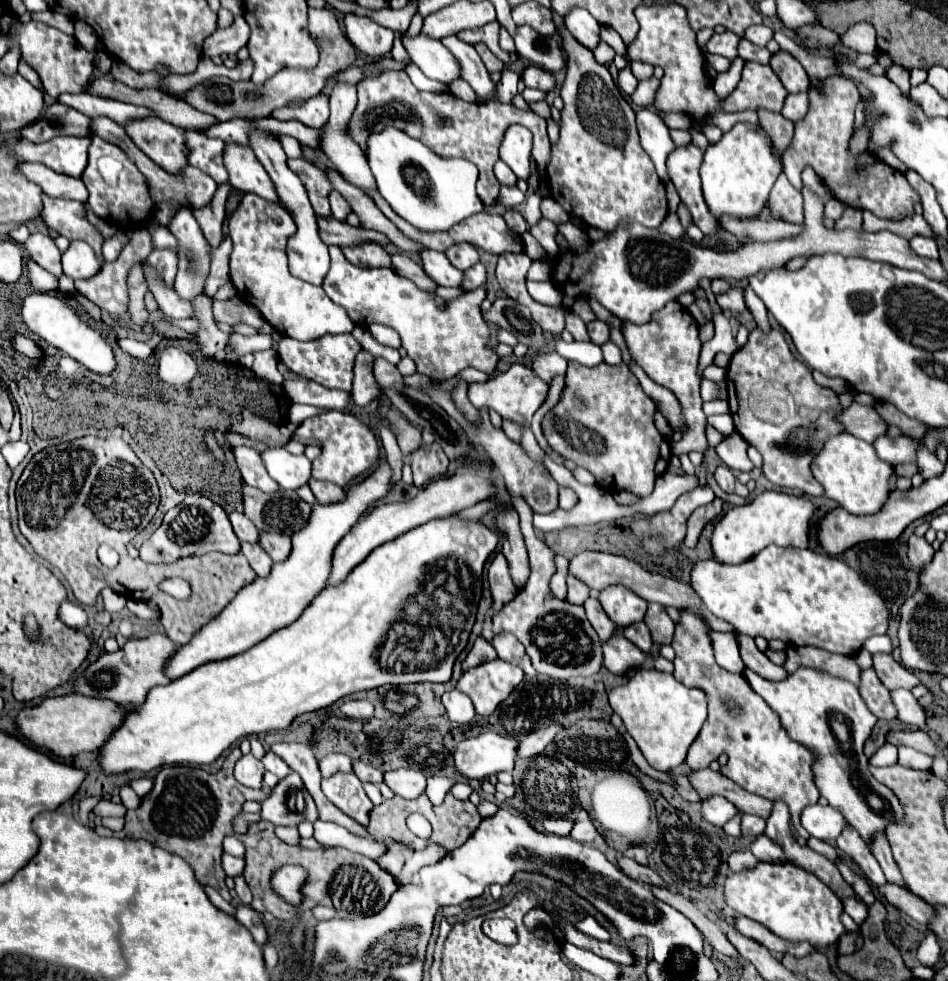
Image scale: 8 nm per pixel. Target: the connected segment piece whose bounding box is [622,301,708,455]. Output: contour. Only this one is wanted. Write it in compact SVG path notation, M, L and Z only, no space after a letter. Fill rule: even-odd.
M670 301L660 311L656 311L654 317L644 325L622 321L622 335L636 365L642 367L644 373L652 381L656 381L662 387L668 387L682 405L682 413L686 419L686 431L682 433L682 439L678 443L672 443L672 453L674 455L684 455L690 451L704 453L708 449L708 443L706 443L706 433L704 433L706 415L702 411L700 379L696 373L698 355L702 347L698 339L696 319L678 301Z

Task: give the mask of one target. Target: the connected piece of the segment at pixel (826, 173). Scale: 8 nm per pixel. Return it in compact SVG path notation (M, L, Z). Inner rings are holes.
M828 77L822 83L822 91L810 89L808 97L810 97L810 109L808 109L806 117L796 123L796 133L794 133L792 143L808 145L810 149L804 149L804 151L810 151L810 153L806 153L806 155L810 155L808 159L822 159L822 171L816 171L816 173L830 187L832 195L836 199L844 201L846 205L852 205L858 209L870 209L874 215L886 217L886 219L902 219L908 213L912 213L912 205L918 201L918 195L912 191L912 187L908 187L904 173L892 169L890 165L886 165L880 159L868 159L866 153L860 153L858 157L852 157L848 153L848 141L852 137L852 125L854 125L854 109L860 101L860 93L858 93L856 85L842 77Z

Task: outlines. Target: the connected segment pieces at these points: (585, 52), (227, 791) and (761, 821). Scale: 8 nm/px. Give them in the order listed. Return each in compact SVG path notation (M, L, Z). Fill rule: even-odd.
M564 25L558 27L558 33L562 39L562 49L566 53L566 81L560 89L560 97L564 101L560 139L556 145L552 145L552 157L548 167L552 197L566 209L570 217L584 221L588 227L614 231L622 221L628 221L656 229L666 217L668 203L666 203L664 185L656 175L654 163L650 155L646 155L646 151L640 147L640 139L634 123L636 115L620 95L606 65L600 65L594 59L592 51L588 47L582 47Z
M238 747L232 749L232 753L226 757L224 767L224 779L214 779L214 777L204 777L208 773L204 771L194 771L190 777L178 775L174 781L164 779L164 767L158 771L154 777L154 787L152 791L142 799L140 807L134 811L126 813L126 825L118 837L130 837L130 839L146 839L152 841L154 845L178 853L196 873L196 879L202 885L212 885L218 889L221 896L228 902L231 902L229 889L225 884L225 872L222 869L221 858L223 854L222 842L226 835L236 835L232 827L232 819L242 813L242 803L246 799L256 799L262 801L270 795L270 787L264 789L248 789L242 783L238 783L232 775L236 761L242 757L242 751ZM184 779L184 781L180 781Z
M744 815L742 817L742 835L744 837L754 837L754 835L762 835L766 827L766 819L758 817L758 815Z

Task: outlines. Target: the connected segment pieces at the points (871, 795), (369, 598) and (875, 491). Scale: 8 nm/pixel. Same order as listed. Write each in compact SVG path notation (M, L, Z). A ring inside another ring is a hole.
M744 669L744 677L748 679L750 687L770 705L770 709L780 717L782 727L790 735L790 739L802 743L808 747L814 755L814 783L822 797L828 799L832 807L838 807L848 823L860 831L860 835L870 843L874 831L884 831L884 827L890 821L902 819L904 811L896 797L896 793L876 781L876 777L870 773L868 759L862 751L864 741L868 739L872 727L876 725L876 715L870 713L866 703L862 701L858 689L852 683L846 683L844 679L834 679L826 673L818 673L814 669L798 669L796 673L788 675L784 681L768 681L760 677L758 673ZM834 715L842 715L844 723L850 731L850 745L842 745L834 729L830 725ZM876 799L880 799L880 805L872 805Z
M446 517L414 527L404 535L376 547L348 575L342 585L322 589L300 615L300 619L292 625L274 631L258 645L250 647L240 655L234 655L232 659L228 657L222 661L206 663L186 673L184 677L170 681L168 685L154 687L146 695L146 701L134 707L134 711L126 713L122 725L114 729L108 741L98 749L102 773L118 775L132 769L148 773L170 763L214 763L222 755L222 751L228 749L234 741L248 735L286 729L296 715L328 707L346 695L368 691L388 683L434 683L434 679L438 679L438 683L448 683L452 677L454 661L465 647L454 647L454 655L450 655L450 659L446 659L446 663L442 663L438 671L426 671L426 675L382 675L382 671L378 671L378 647L384 641L386 631L400 619L400 612L411 595L416 595L429 567L440 568L440 561L446 559L446 555L454 555L459 562L466 563L474 571L481 583L484 561L496 549L496 545L498 533L494 529L488 529L486 525L476 521Z
M840 433L832 435L824 443L824 449L814 457L812 473L816 481L824 487L824 495L828 499L836 501L840 507L844 507L854 515L872 515L882 507L882 503L890 493L888 479L894 473L894 467L878 459L870 443L864 443L848 433Z

